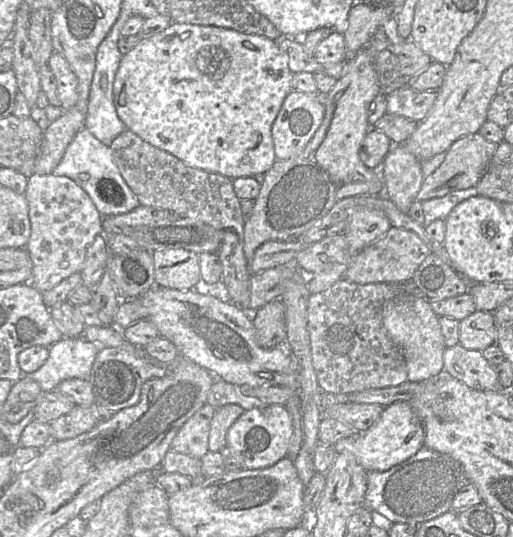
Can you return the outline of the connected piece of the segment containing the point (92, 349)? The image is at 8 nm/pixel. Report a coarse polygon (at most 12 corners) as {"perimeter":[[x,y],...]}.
{"perimeter":[[82,337],[48,347],[40,368],[24,375],[42,391],[66,379],[89,380],[100,349]]}

